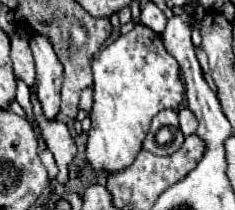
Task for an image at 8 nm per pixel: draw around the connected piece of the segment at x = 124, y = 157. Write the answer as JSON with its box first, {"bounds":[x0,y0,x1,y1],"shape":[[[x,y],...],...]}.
{"bounds":[86,23,184,171],"shape":[[[138,23],[126,35],[120,35],[114,43],[104,47],[92,61],[94,73],[94,105],[90,111],[92,129],[88,131],[88,145],[86,155],[88,163],[94,171],[118,171],[134,161],[136,153],[142,149],[142,139],[150,129],[152,117],[162,109],[178,109],[184,101],[184,85],[180,81],[180,67],[176,59],[166,51],[162,37],[148,29],[146,25]]]}

